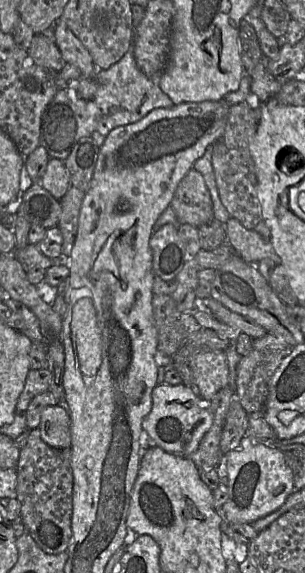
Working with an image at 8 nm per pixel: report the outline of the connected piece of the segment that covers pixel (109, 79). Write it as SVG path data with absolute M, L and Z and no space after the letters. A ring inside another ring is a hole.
M132 42L121 60L109 69L98 69L93 77L73 81L66 88L57 91L42 115L40 145L46 149L50 158L64 161L76 143L84 137L91 136L93 132L107 136L114 128L138 122L155 109L173 106L174 103L160 89L159 83L153 82L137 67Z

